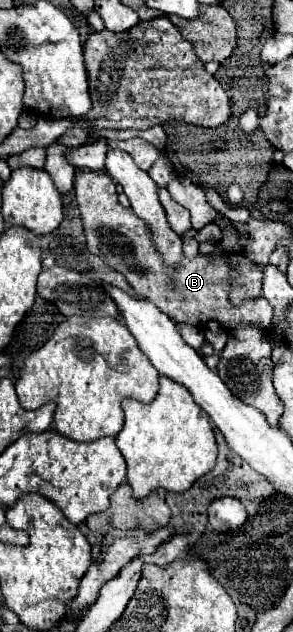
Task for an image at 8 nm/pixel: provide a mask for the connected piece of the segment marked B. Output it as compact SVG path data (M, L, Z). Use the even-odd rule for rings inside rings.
M89 168L75 170L75 198L91 254L99 256L111 268L125 274L141 298L151 300L175 322L203 328L209 320L217 320L221 326L229 326L229 330L237 324L257 324L263 328L263 332L271 332L273 312L263 296L243 302L241 308L233 308L229 304L229 280L235 276L235 272L229 268L225 256L211 260L199 254L195 260L183 260L179 268L167 266L151 244L151 234L145 222L131 208L123 208L119 204L115 188L117 184L107 172L95 172Z

